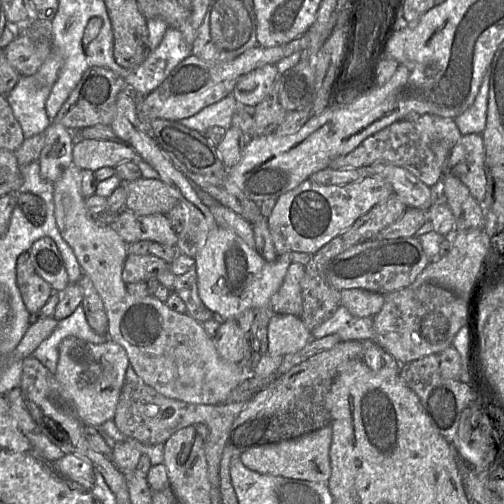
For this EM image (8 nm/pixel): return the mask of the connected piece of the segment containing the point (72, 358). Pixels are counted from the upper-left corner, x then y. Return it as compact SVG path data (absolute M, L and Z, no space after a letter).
M67 337L59 346L55 377L74 401L82 422L90 427L99 428L106 421L114 420L129 366L124 348L109 338L104 343L94 344L76 337Z

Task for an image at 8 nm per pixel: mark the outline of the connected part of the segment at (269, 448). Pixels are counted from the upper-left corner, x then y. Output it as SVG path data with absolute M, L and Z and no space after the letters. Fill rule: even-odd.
M327 425L297 438L249 448L240 454L239 459L248 469L260 474L327 484L331 476L331 441L332 428Z

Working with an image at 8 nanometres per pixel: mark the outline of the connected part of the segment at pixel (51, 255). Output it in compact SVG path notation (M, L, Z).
M44 237L34 242L30 254L35 271L54 292L62 292L69 286L70 281L62 255L51 238Z

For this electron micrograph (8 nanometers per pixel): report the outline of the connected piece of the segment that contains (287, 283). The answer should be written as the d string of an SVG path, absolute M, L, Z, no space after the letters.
M291 263L281 287L270 300L270 309L274 313L292 314L297 317L301 315L303 276L304 266L300 263Z

